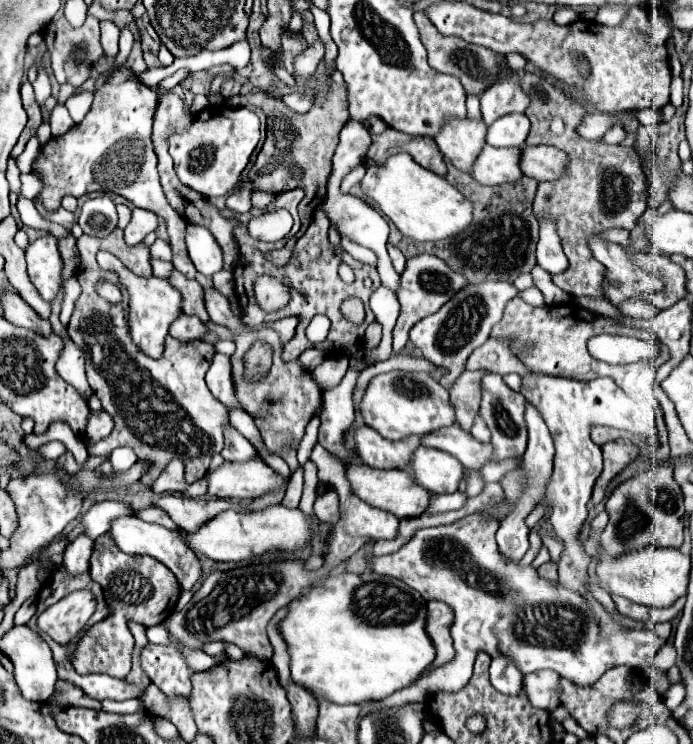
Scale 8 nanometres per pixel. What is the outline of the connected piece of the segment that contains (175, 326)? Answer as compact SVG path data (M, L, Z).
M180 314L172 324L170 324L170 336L178 340L202 340L206 334L206 326L200 322L196 316Z

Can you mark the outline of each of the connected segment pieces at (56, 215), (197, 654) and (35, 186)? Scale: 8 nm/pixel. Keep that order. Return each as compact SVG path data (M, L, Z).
M34 200L34 204L36 204L36 208L40 210L40 214L42 214L44 218L48 218L48 220L52 220L52 222L62 224L66 230L70 230L70 228L74 226L74 222L76 222L74 214L72 214L72 212L68 212L68 210L64 210L64 208L60 208L60 210L56 210L56 212L44 212L44 210L38 206L38 202L36 202L36 200Z
M184 648L184 656L186 656L188 666L192 666L196 672L200 672L200 670L208 670L210 664L218 664L216 658L208 656L208 654L202 652L202 650L186 650L186 648Z
M30 172L30 174L22 174L20 176L20 180L22 180L22 196L24 198L28 198L28 200L34 200L36 198L36 194L40 192L40 188L42 188L42 180L40 178L36 178L36 174L34 172Z

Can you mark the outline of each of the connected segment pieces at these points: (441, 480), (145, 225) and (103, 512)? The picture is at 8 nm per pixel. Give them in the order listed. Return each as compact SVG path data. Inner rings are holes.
M420 446L412 456L408 472L412 472L416 484L420 484L422 488L430 492L450 494L458 490L464 466L448 452Z
M134 208L132 210L132 218L128 222L128 226L124 228L124 240L126 244L138 244L146 238L146 234L154 232L158 226L158 218L142 208Z
M118 500L96 502L90 506L90 510L86 514L82 514L80 532L84 532L86 536L92 536L92 540L96 540L100 534L108 532L110 520L114 520L116 516L124 516L124 514L132 514L132 512Z

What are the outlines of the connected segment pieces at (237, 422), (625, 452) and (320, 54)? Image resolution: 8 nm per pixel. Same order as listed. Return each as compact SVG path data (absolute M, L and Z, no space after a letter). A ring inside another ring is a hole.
M228 406L228 410L230 410L232 426L234 426L234 428L244 436L244 438L248 438L248 440L256 446L256 450L260 450L262 454L266 454L266 448L262 446L260 434L258 434L256 424L254 424L254 418L252 418L248 412L244 412L244 410L236 408L236 406Z
M608 442L602 446L602 454L604 454L604 470L598 476L596 484L594 484L594 492L592 492L592 502L598 504L604 498L606 486L610 484L610 480L626 466L632 462L632 444L630 442Z
M318 38L310 48L306 48L300 56L296 56L296 62L294 62L296 74L294 76L312 76L316 72L318 62L324 58L324 54L326 54L326 46Z

